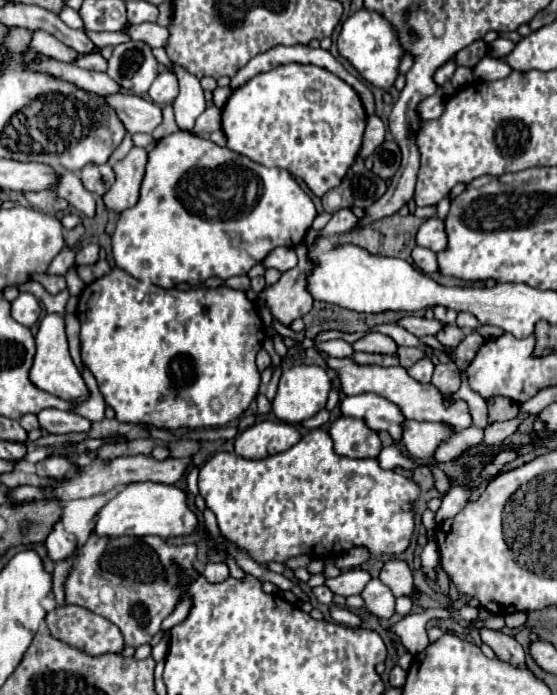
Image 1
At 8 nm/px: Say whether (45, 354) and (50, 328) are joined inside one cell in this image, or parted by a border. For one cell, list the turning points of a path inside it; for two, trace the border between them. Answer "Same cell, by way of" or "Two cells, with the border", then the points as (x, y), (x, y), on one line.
Same cell, by way of (44, 341)

